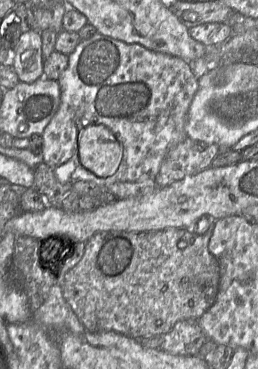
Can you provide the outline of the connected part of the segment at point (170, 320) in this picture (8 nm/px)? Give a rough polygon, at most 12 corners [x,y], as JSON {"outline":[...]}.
{"outline":[[179,228],[94,234],[64,276],[86,331],[198,321],[219,263]]}

